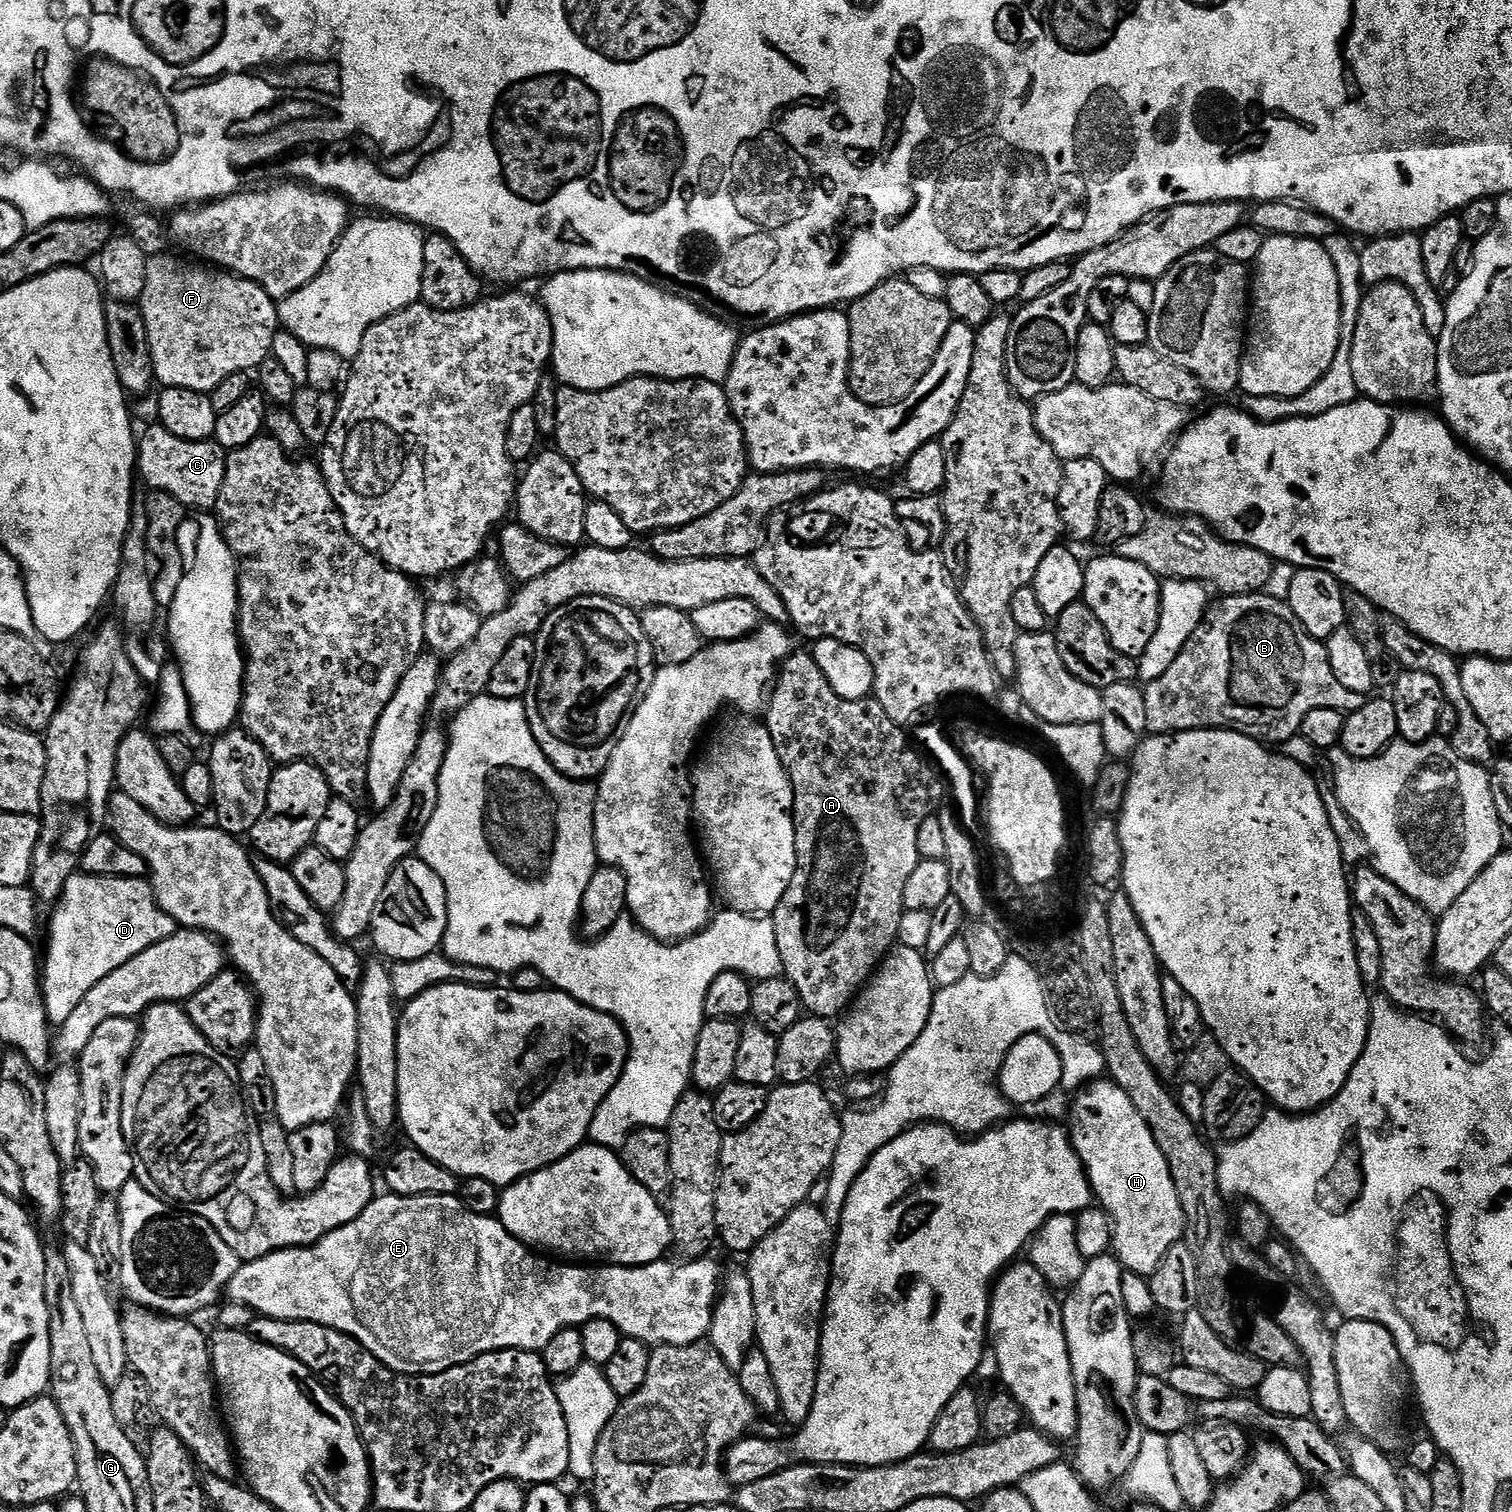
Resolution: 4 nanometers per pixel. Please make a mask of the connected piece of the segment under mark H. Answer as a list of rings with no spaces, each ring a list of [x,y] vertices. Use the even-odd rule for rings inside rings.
[[[1108,1078],[1093,1083],[1084,1091],[1088,1090],[1089,1092],[1082,1093],[1072,1104],[1072,1144],[1084,1164],[1084,1172],[1092,1187],[1093,1197],[1112,1219],[1112,1247],[1116,1259],[1127,1271],[1148,1278],[1162,1262],[1170,1246],[1181,1243],[1184,1234],[1184,1211],[1178,1198],[1176,1183],[1150,1126],[1143,1120],[1142,1115],[1138,1114],[1126,1091]]]

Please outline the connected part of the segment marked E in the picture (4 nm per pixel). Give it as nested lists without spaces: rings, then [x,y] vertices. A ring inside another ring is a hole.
[[[391,1194],[377,1195],[346,1226],[326,1234],[317,1244],[306,1248],[279,1248],[277,1252],[266,1254],[257,1260],[241,1263],[240,1269],[228,1284],[226,1292],[233,1304],[244,1304],[253,1313],[270,1320],[305,1320],[311,1324],[321,1324],[353,1336],[355,1340],[367,1341],[367,1336],[376,1344],[381,1344],[390,1355],[396,1356],[390,1366],[396,1372],[411,1373],[415,1370],[422,1376],[433,1376],[456,1368],[460,1364],[470,1362],[488,1352],[504,1352],[507,1348],[517,1348],[519,1352],[540,1352],[554,1334],[563,1328],[582,1326],[591,1320],[609,1320],[625,1337],[641,1340],[649,1346],[669,1344],[670,1346],[690,1346],[699,1344],[705,1339],[712,1325],[712,1311],[720,1299],[722,1287],[722,1271],[712,1258],[698,1260],[685,1259],[684,1264],[671,1264],[668,1258],[655,1260],[652,1264],[643,1264],[637,1268],[622,1268],[619,1266],[577,1266],[572,1262],[557,1262],[537,1254],[527,1244],[521,1244],[505,1230],[496,1216],[474,1214],[465,1206],[459,1195],[455,1196],[394,1196]]]

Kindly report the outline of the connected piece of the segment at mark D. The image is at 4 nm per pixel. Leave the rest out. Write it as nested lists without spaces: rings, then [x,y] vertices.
[[[72,876],[64,887],[64,895],[56,901],[52,912],[52,925],[48,928],[48,957],[42,960],[44,1008],[48,1011],[49,1025],[59,1026],[70,1018],[74,1006],[86,998],[86,994],[110,970],[118,970],[130,958],[142,954],[150,946],[170,938],[178,930],[177,922],[158,906],[152,885],[147,879],[131,880],[125,876]]]

